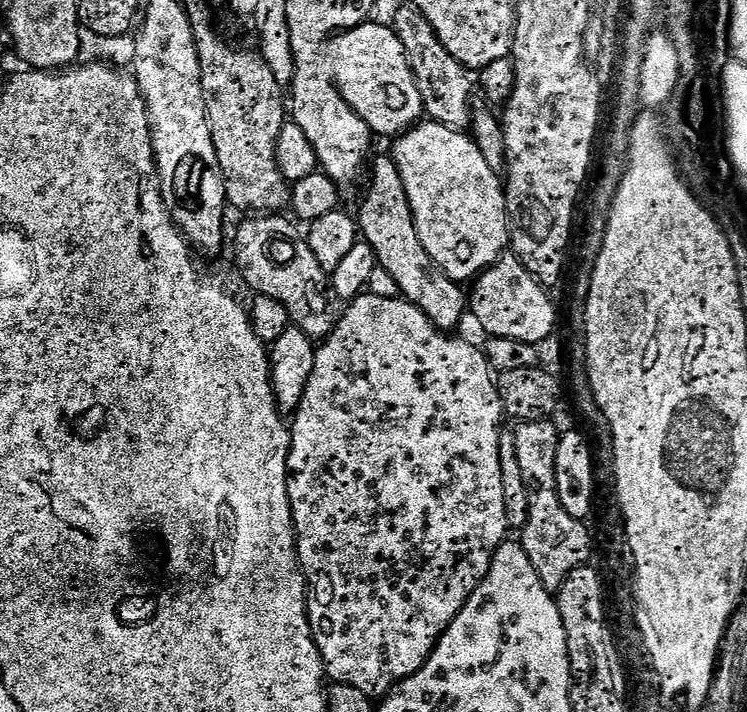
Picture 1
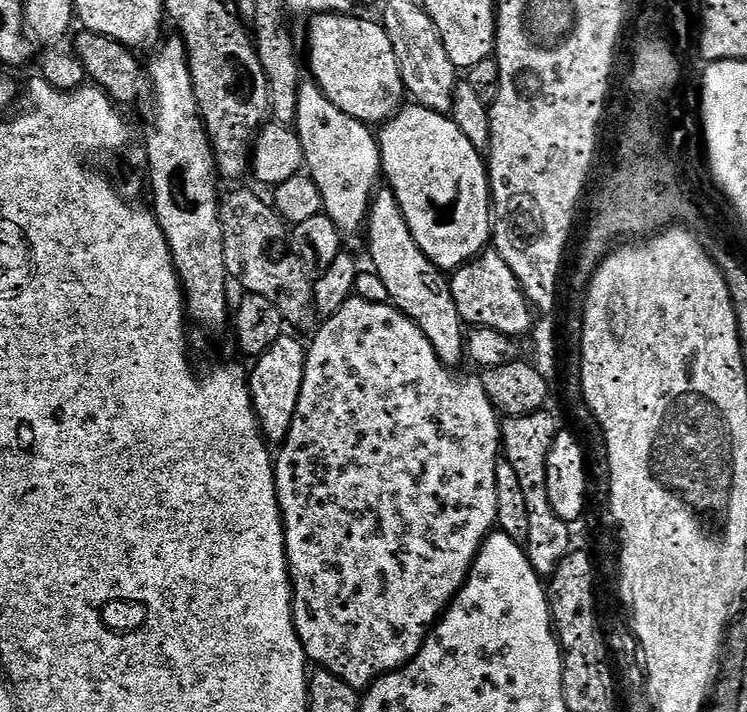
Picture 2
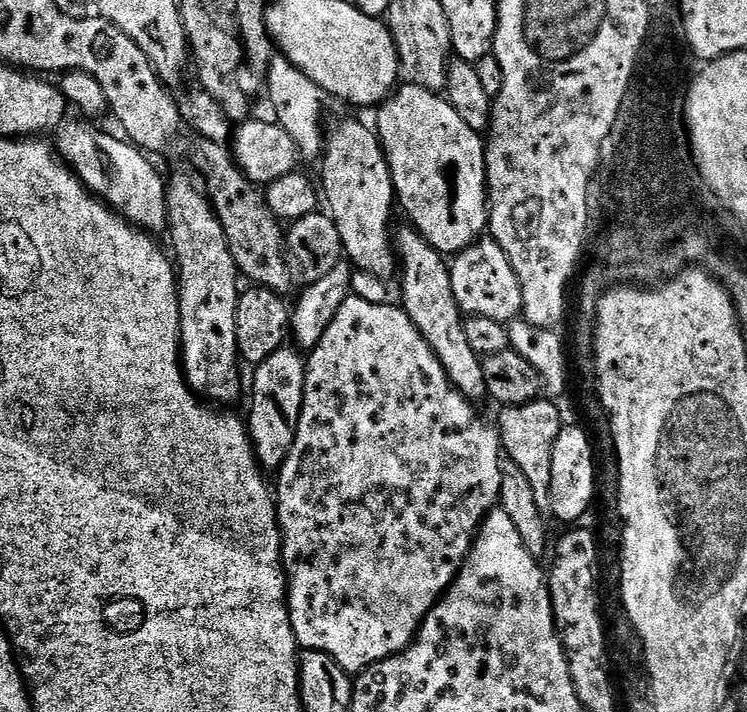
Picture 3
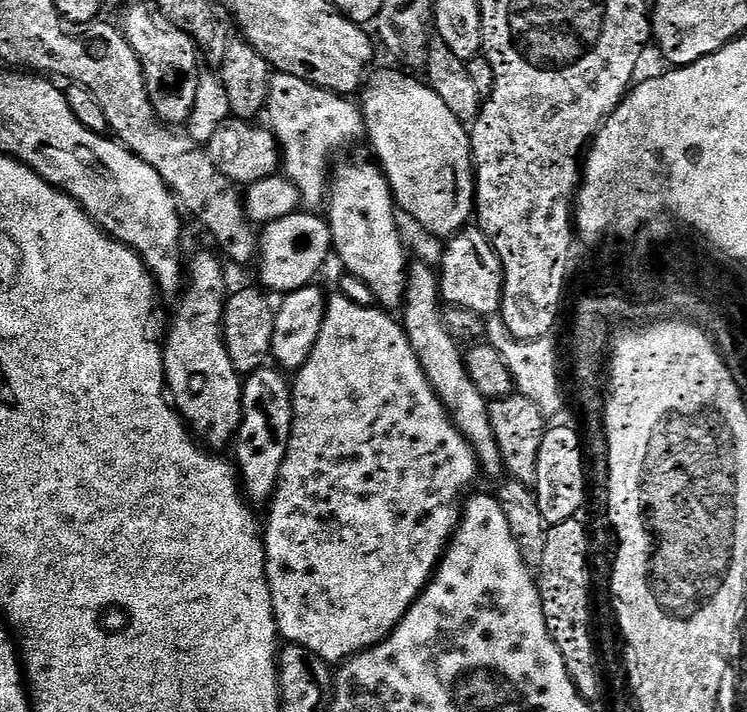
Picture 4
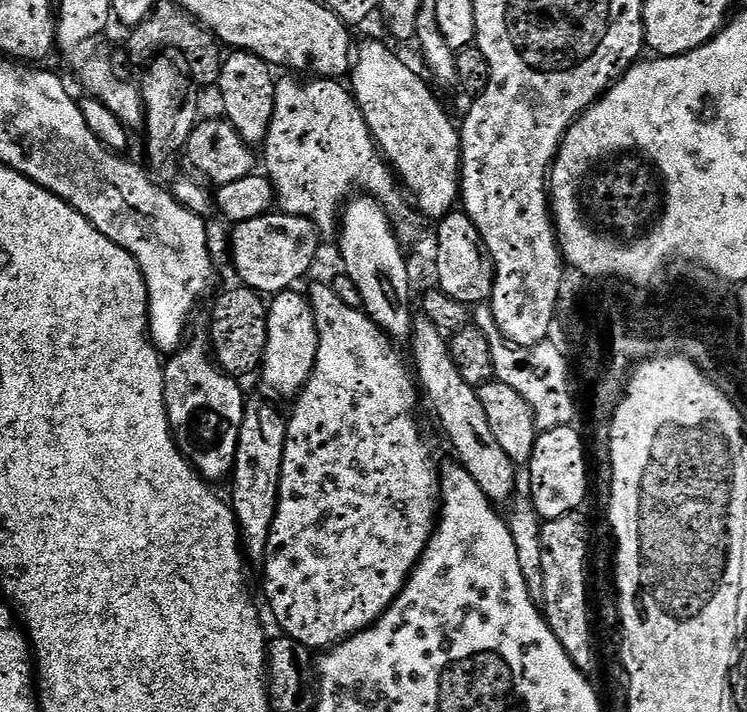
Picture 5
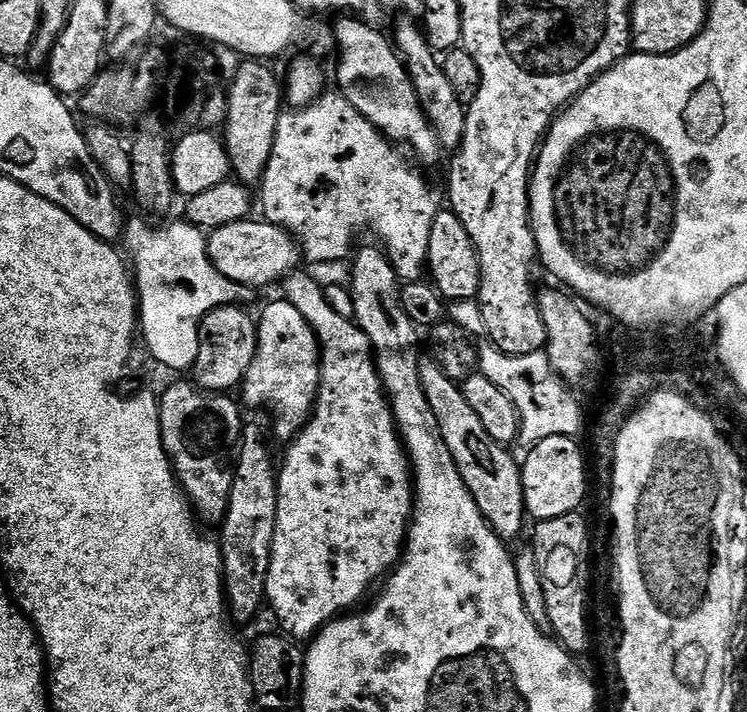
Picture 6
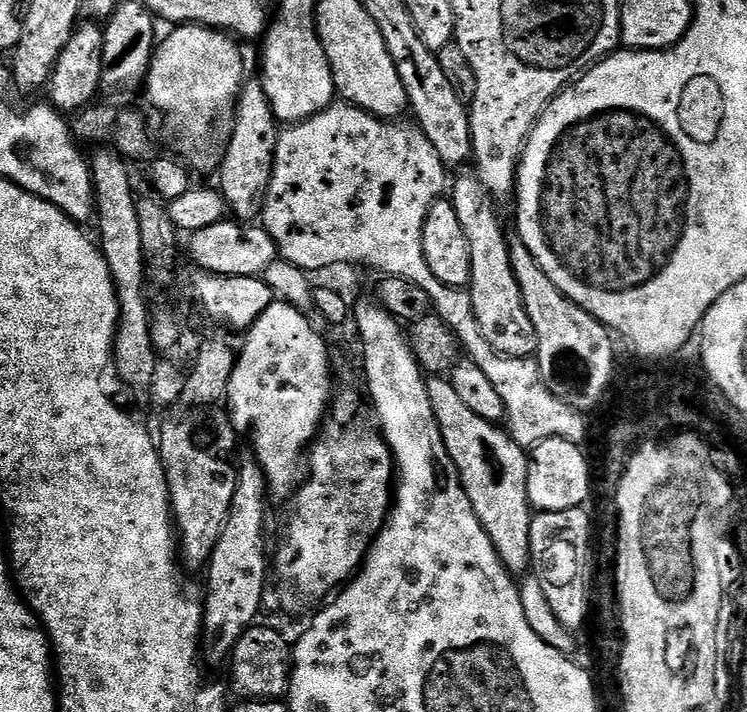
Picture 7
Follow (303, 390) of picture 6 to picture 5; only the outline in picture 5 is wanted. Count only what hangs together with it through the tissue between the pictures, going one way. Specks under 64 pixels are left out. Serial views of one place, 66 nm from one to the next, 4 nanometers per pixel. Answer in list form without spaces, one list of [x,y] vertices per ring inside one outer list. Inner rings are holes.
[[[289,290],[277,295],[268,308],[268,341],[262,363],[264,380],[280,396],[296,398],[306,386],[316,365],[318,330],[312,304],[303,291]]]

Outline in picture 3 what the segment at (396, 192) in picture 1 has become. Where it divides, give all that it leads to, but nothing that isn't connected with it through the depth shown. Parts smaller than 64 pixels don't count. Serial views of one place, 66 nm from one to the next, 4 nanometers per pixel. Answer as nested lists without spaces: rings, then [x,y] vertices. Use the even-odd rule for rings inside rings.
[[[405,226],[397,235],[395,233],[394,251],[398,257],[399,276],[401,275],[400,296],[404,299],[404,313],[444,367],[444,373],[452,387],[473,402],[485,399],[482,360],[474,350],[470,350],[470,342],[466,342],[464,320],[450,286],[449,261],[430,247],[423,236],[411,226]]]

